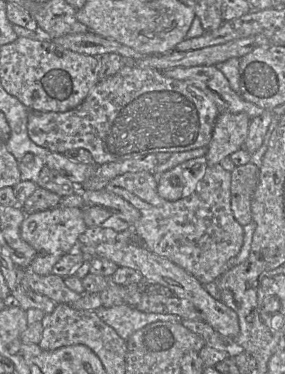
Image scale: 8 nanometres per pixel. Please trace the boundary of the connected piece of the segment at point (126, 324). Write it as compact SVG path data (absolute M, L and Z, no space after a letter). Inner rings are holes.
M124 304L110 308L100 308L97 315L124 340L136 331L154 322L178 323L181 318L173 314L145 313Z

